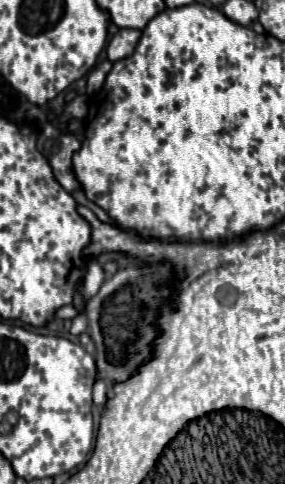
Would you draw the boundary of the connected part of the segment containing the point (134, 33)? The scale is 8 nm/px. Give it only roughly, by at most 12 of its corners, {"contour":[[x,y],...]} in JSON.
{"contour":[[120,30],[107,43],[110,62],[136,48],[140,30]]}

